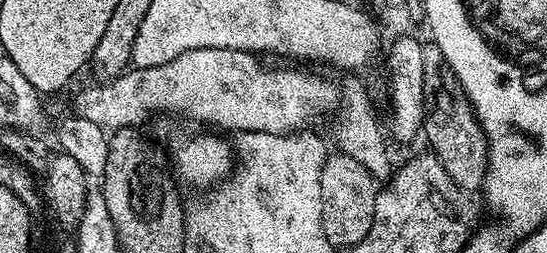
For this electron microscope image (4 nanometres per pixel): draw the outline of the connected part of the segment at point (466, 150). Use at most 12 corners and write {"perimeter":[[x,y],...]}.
{"perimeter":[[439,44],[423,45],[423,138],[459,189],[489,145]]}

